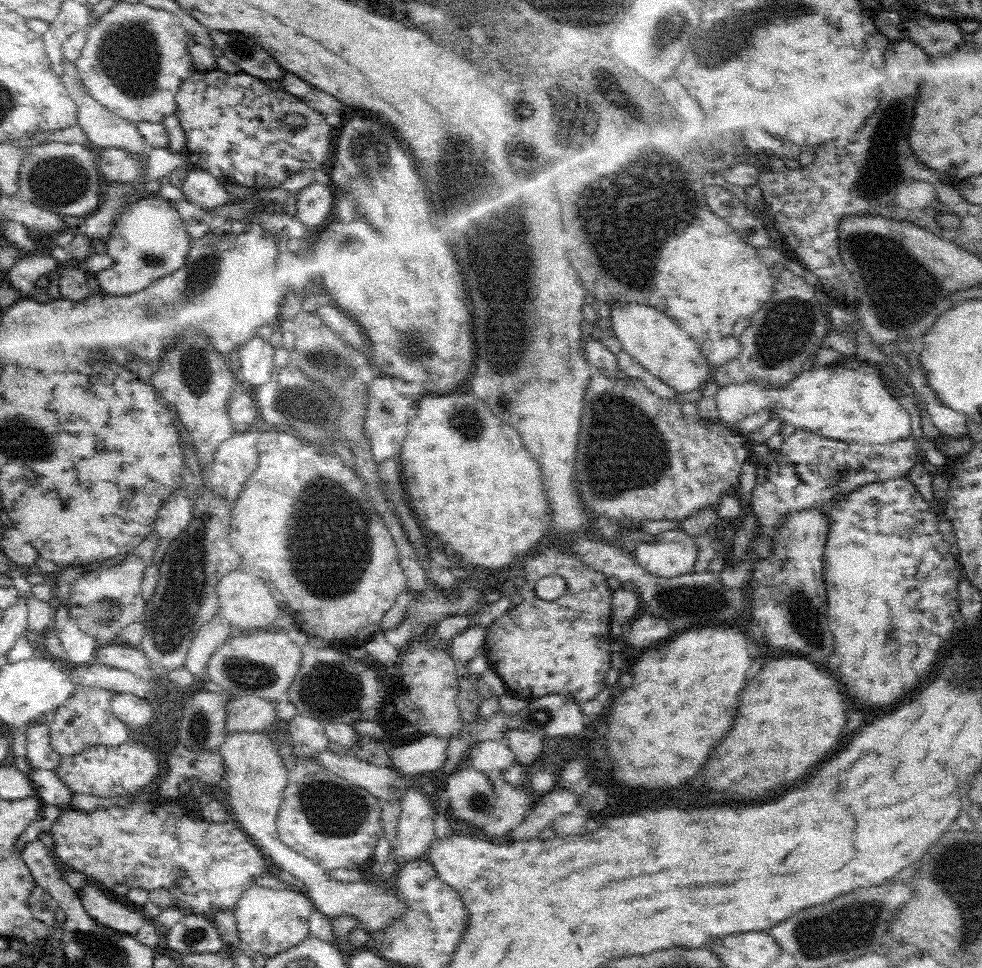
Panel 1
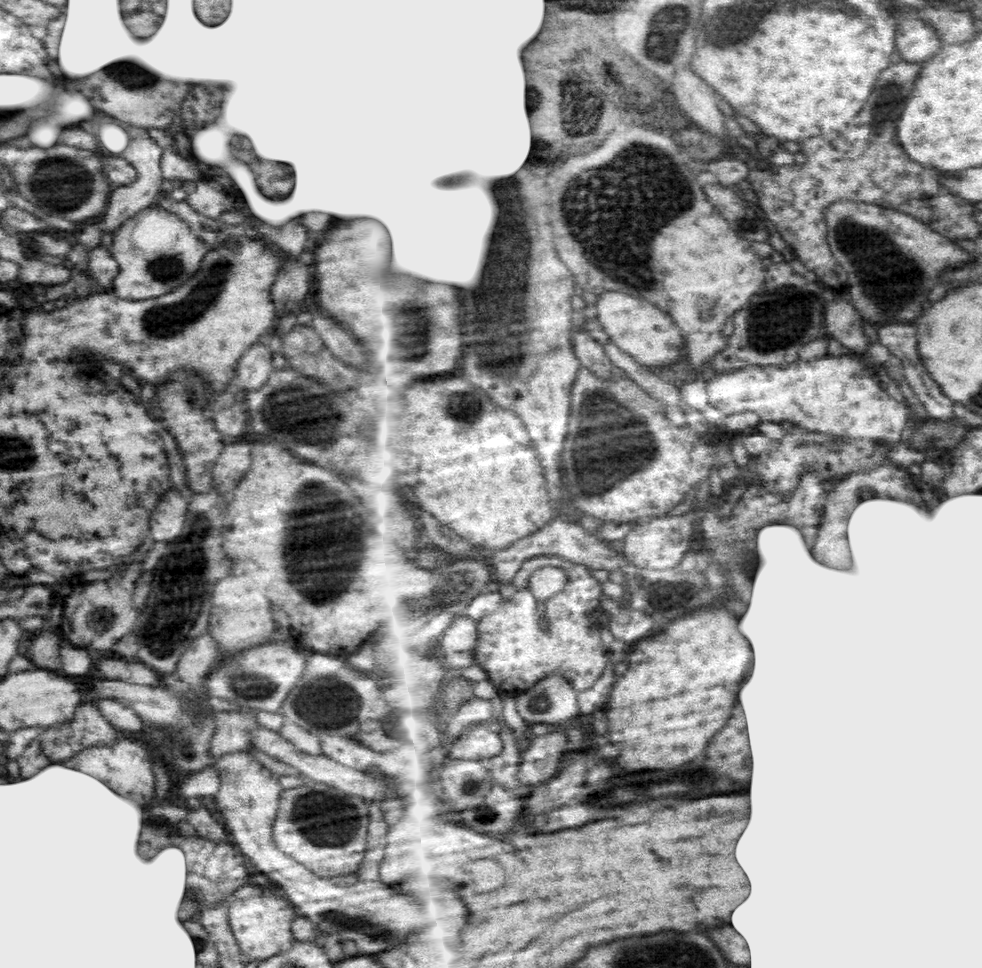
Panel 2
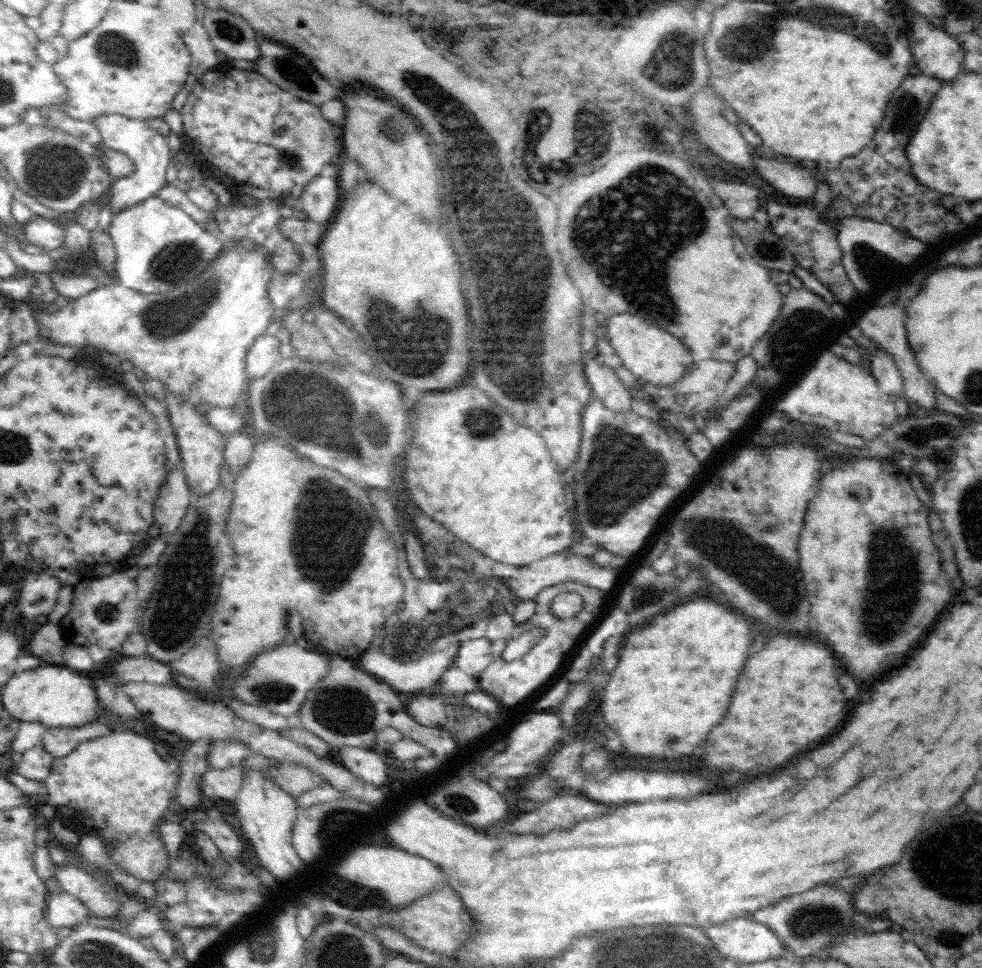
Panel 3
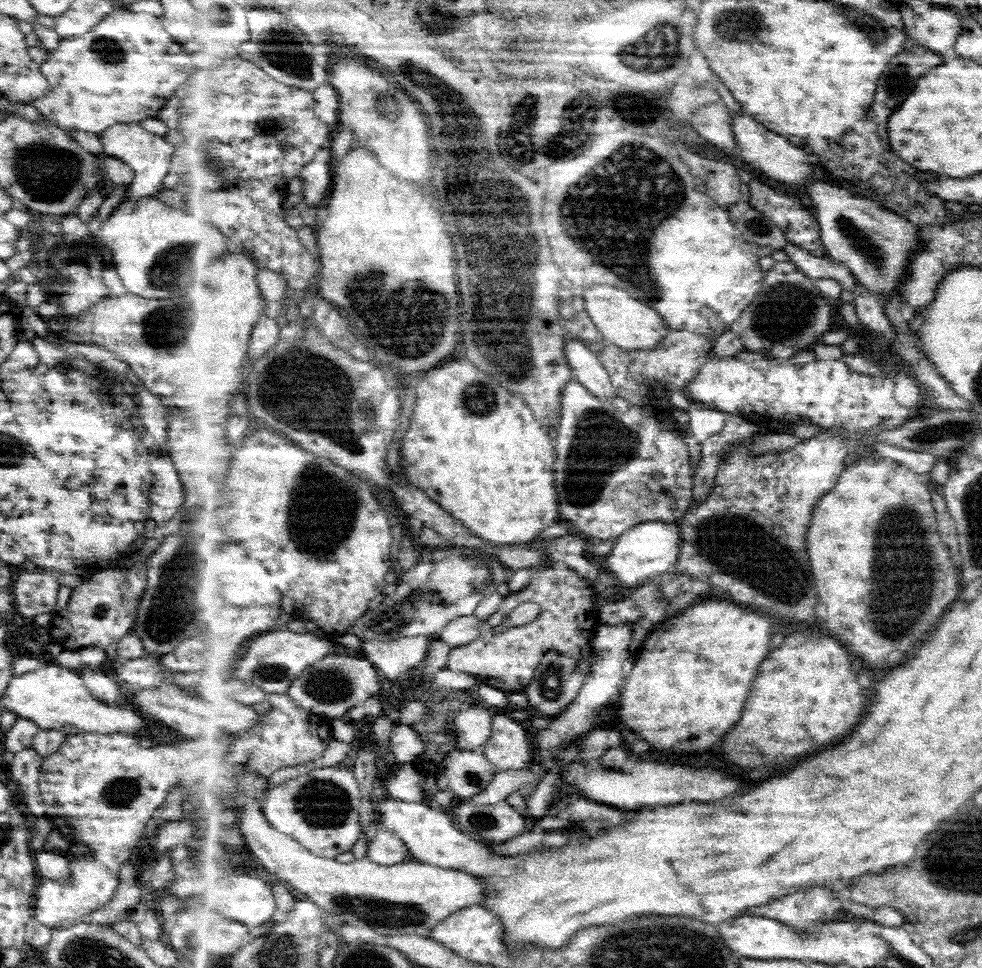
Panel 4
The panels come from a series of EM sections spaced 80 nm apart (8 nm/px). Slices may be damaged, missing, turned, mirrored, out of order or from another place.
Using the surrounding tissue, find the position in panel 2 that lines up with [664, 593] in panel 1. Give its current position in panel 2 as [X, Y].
[656, 586]

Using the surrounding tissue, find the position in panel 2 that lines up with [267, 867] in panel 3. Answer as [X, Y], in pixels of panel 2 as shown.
[244, 852]

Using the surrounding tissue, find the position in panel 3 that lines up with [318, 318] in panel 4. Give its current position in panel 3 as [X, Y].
[323, 330]

